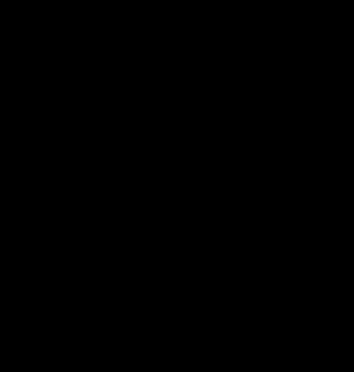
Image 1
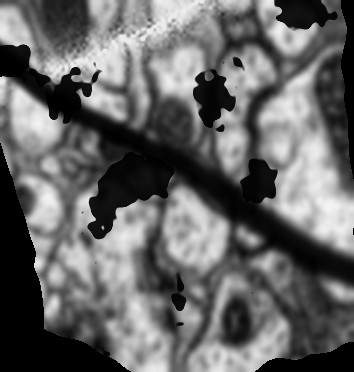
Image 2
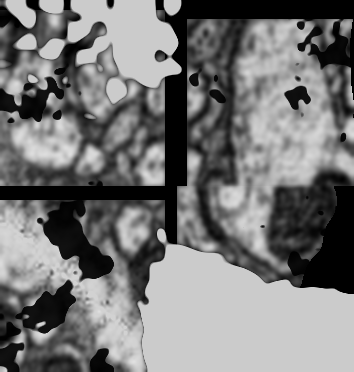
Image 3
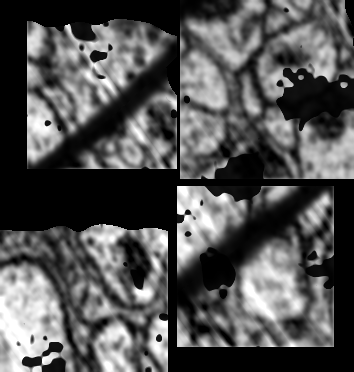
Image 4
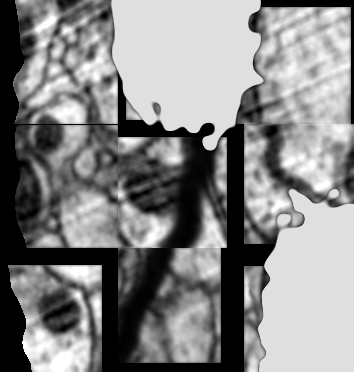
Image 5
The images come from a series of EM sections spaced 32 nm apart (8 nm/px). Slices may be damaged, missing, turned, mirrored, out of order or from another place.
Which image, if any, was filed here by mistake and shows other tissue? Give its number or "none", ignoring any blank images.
none

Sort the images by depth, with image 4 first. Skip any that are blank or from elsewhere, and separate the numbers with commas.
4, 5, 2, 3

